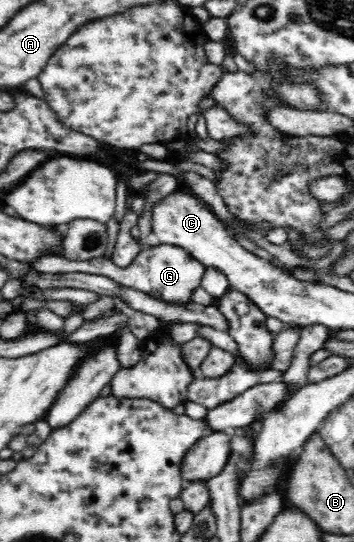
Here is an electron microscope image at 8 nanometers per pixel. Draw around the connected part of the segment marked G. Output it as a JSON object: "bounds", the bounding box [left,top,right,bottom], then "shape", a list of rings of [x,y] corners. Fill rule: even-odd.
{"bounds":[31,244,206,305],"shape":[[[168,244],[151,246],[142,250],[127,268],[115,266],[113,261],[103,257],[103,255],[91,260],[69,261],[57,254],[37,259],[31,268],[37,272],[85,272],[107,276],[123,286],[131,287],[157,300],[175,305],[193,303],[193,293],[202,286],[202,278],[206,271],[203,264],[196,261],[185,249]]]}

